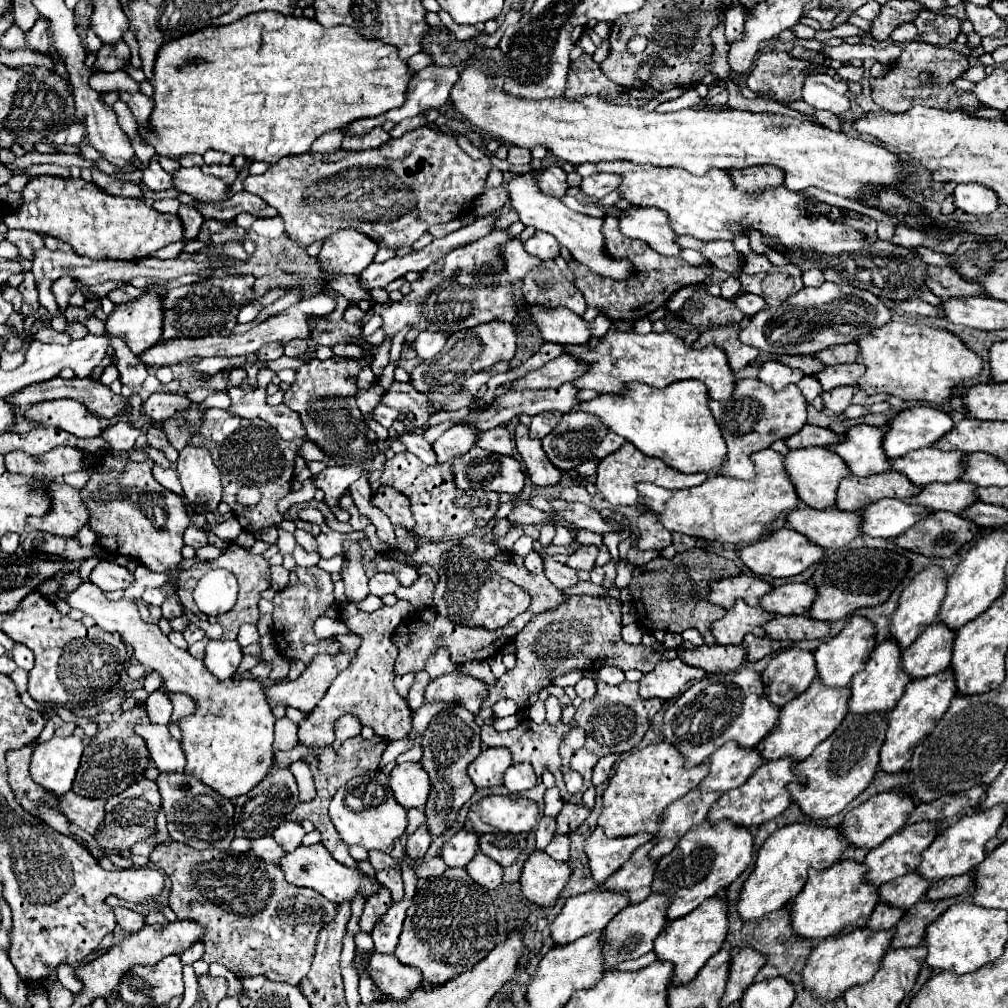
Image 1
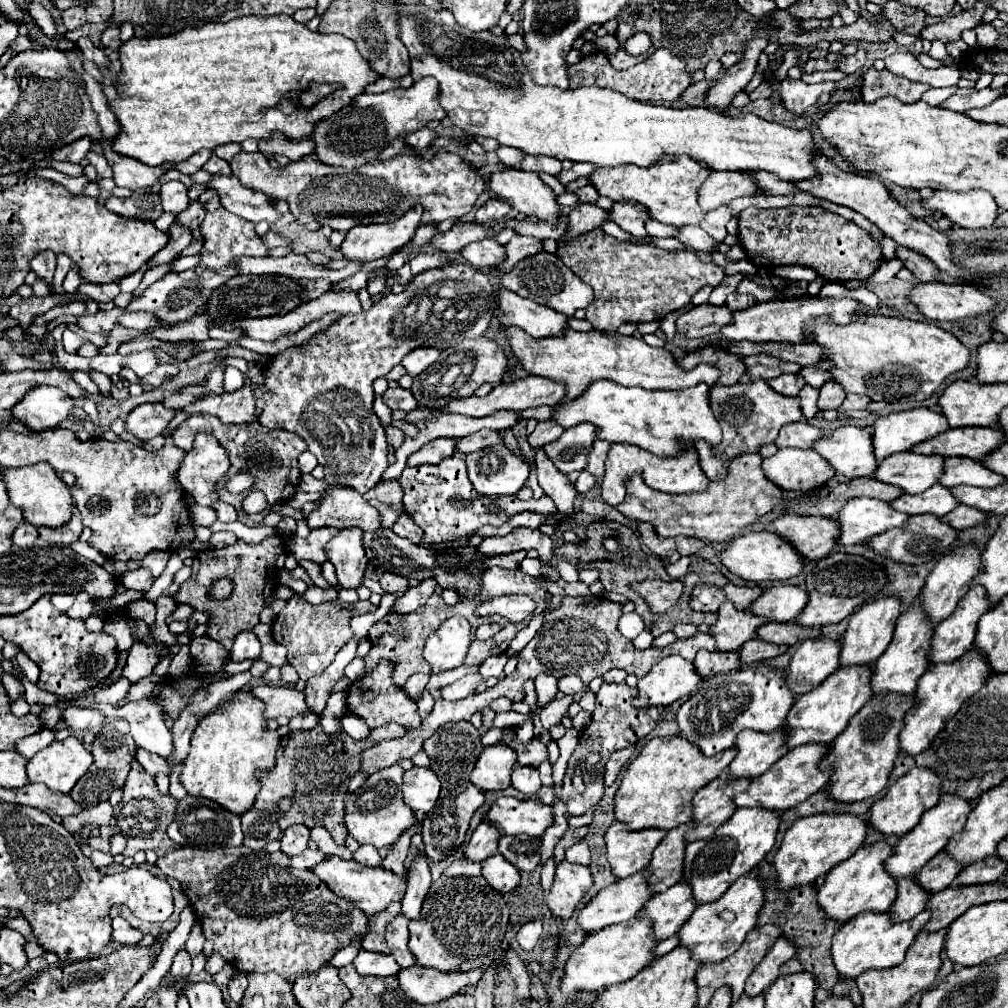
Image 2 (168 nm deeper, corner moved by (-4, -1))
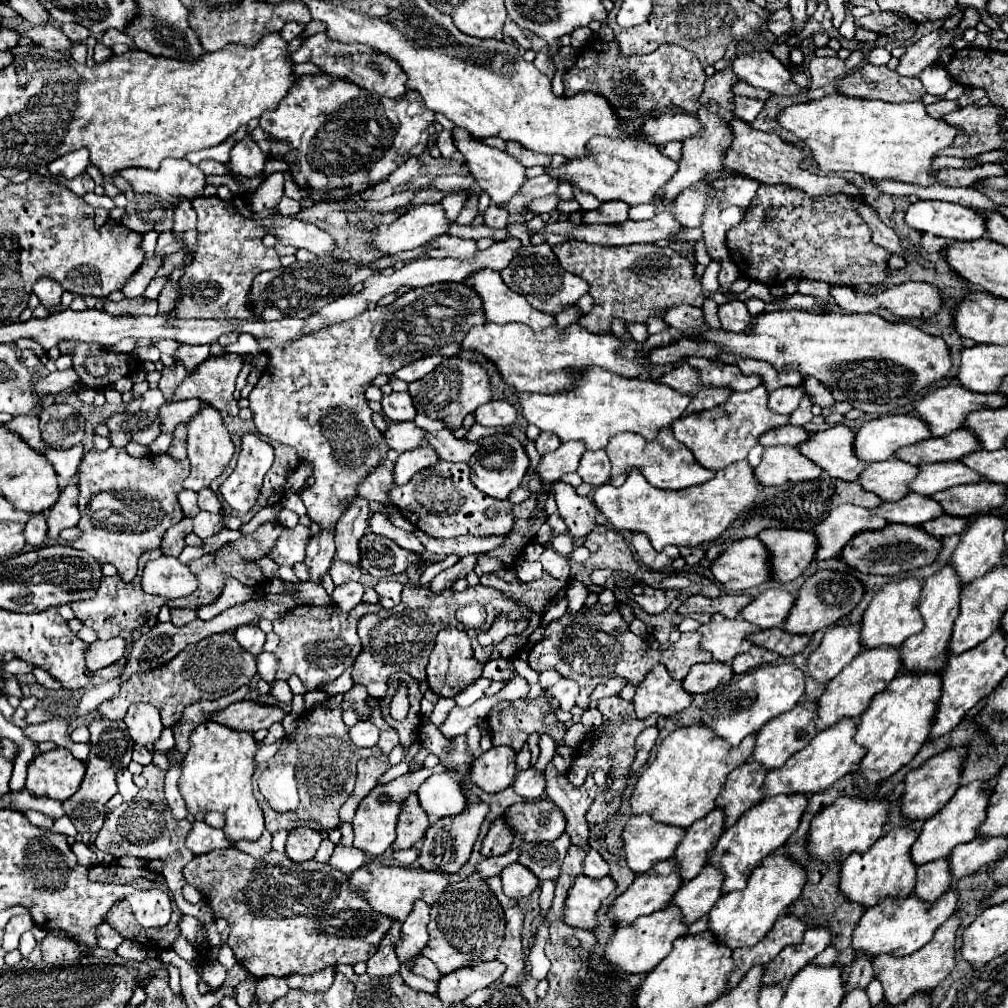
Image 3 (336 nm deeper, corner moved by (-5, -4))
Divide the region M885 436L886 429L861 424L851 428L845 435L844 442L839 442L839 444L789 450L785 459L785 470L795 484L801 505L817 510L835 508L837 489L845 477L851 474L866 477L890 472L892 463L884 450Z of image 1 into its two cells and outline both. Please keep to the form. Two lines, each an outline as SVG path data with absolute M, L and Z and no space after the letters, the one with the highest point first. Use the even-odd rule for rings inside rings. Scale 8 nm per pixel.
M861 424L847 432L844 442L828 446L859 477L890 472L892 463L884 450L886 429Z
M820 446L789 450L785 459L785 470L795 484L801 505L817 510L836 507L837 489L842 480L851 475L847 464L837 453Z

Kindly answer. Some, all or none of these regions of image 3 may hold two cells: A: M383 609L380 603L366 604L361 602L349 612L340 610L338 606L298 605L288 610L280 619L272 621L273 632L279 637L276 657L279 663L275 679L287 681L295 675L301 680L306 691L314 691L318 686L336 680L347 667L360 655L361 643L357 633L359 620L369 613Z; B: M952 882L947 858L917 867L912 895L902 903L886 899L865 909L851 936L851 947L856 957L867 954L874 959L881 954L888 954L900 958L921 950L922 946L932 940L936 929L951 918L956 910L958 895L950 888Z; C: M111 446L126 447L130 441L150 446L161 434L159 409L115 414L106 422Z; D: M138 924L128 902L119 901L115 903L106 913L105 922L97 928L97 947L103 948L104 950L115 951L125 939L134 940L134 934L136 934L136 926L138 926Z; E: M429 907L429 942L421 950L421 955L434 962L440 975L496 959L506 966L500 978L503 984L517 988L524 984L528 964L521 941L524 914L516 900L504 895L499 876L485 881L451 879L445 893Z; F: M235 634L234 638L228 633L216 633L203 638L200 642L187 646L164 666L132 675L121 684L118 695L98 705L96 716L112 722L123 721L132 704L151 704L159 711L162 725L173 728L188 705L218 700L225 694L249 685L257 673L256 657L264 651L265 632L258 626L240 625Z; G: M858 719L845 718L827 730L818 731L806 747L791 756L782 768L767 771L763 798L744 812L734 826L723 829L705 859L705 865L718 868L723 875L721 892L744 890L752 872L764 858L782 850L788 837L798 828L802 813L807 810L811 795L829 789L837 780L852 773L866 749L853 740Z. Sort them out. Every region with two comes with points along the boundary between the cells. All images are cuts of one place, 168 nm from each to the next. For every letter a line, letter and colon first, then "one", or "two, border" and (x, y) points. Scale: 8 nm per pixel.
A: one
B: two, border (950, 888), (931, 903), (922, 901), (912, 895)
C: one
D: two, border (105, 921), (115, 929), (124, 939)
E: two, border (485, 880), (485, 884), (501, 905), (505, 917), (504, 935), (496, 958)
F: two, border (232, 638), (244, 649), (255, 657)
G: two, border (763, 797), (775, 796), (777, 794), (788, 795), (791, 793), (803, 793), (808, 797)

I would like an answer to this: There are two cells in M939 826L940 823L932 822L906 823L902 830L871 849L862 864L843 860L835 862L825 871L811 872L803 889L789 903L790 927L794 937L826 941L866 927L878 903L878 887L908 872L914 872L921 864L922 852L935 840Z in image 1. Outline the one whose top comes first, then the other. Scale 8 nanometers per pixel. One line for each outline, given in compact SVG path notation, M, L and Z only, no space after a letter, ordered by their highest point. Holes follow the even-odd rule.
M932 822L906 823L902 830L889 836L880 846L871 849L862 862L862 865L867 867L867 872L864 875L865 882L879 887L890 880L904 876L908 872L914 872L921 864L922 852L935 840L939 826L940 823Z
M852 860L838 861L825 871L811 872L803 889L789 903L790 927L794 937L826 941L866 927L867 920L878 903L878 887L865 882L866 872L867 867Z

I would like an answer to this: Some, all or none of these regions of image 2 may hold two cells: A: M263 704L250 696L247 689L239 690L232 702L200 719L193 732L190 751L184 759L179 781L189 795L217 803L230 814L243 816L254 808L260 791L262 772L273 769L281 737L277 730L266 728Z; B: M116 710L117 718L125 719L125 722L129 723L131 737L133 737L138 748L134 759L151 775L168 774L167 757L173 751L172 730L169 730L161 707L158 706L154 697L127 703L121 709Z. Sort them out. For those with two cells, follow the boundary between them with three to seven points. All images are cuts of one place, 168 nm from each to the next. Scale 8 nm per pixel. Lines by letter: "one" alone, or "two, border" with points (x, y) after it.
A: one
B: two, border (138, 748), (144, 748), (156, 753), (166, 760)

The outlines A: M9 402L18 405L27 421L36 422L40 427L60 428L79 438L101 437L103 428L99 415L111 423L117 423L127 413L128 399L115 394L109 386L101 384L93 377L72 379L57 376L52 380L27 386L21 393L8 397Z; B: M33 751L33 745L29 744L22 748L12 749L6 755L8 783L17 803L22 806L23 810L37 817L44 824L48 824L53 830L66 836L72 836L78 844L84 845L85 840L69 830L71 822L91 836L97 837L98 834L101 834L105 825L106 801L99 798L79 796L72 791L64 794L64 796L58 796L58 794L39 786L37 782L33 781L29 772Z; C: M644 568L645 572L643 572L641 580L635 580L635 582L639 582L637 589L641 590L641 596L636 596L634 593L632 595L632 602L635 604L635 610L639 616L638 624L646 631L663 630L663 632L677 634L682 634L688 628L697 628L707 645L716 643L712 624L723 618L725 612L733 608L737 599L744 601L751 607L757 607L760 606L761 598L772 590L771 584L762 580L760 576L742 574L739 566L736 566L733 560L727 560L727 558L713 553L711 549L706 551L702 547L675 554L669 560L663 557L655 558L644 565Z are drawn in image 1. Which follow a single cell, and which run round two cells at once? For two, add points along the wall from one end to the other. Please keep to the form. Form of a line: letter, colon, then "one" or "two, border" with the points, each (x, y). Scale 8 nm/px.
A: two, border (22, 410), (33, 403), (46, 399), (69, 397), (80, 401), (95, 415)
B: two, border (60, 796), (61, 810), (70, 822)
C: two, border (741, 574), (724, 577), (716, 581), (710, 588), (707, 598), (727, 609)

